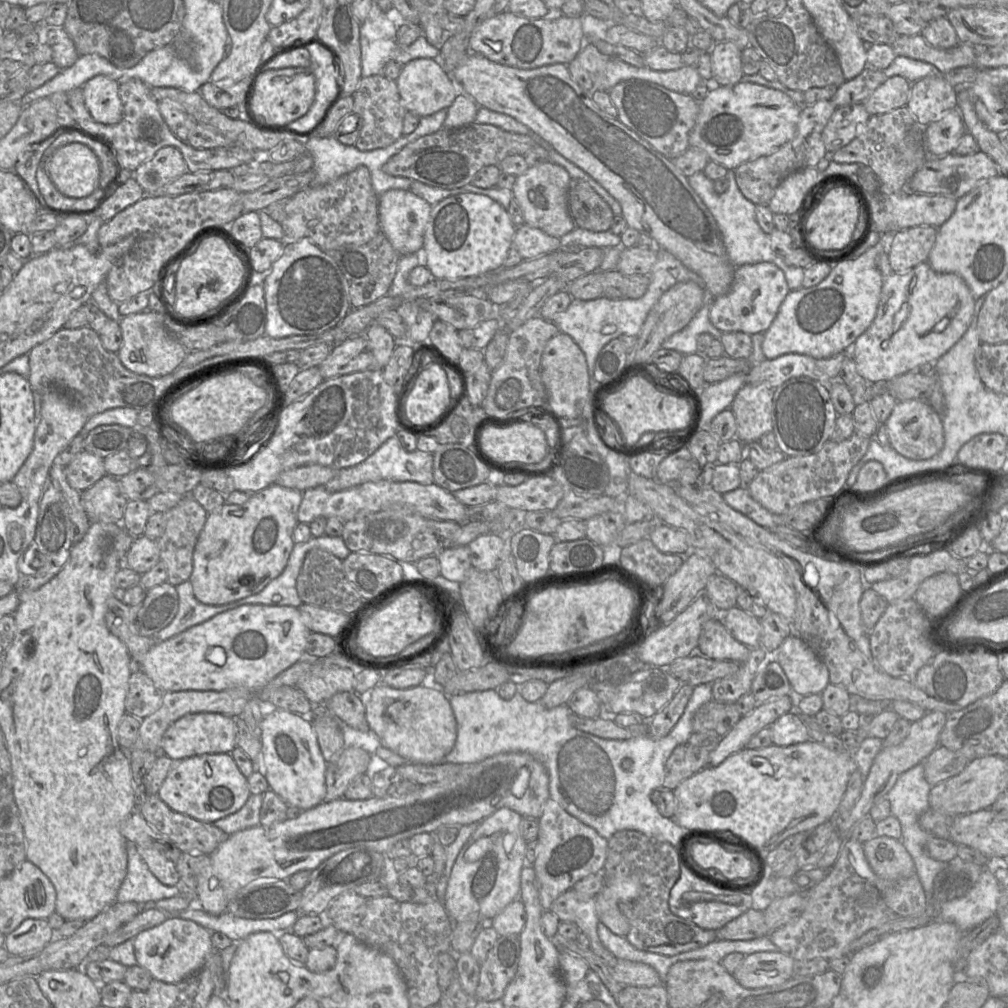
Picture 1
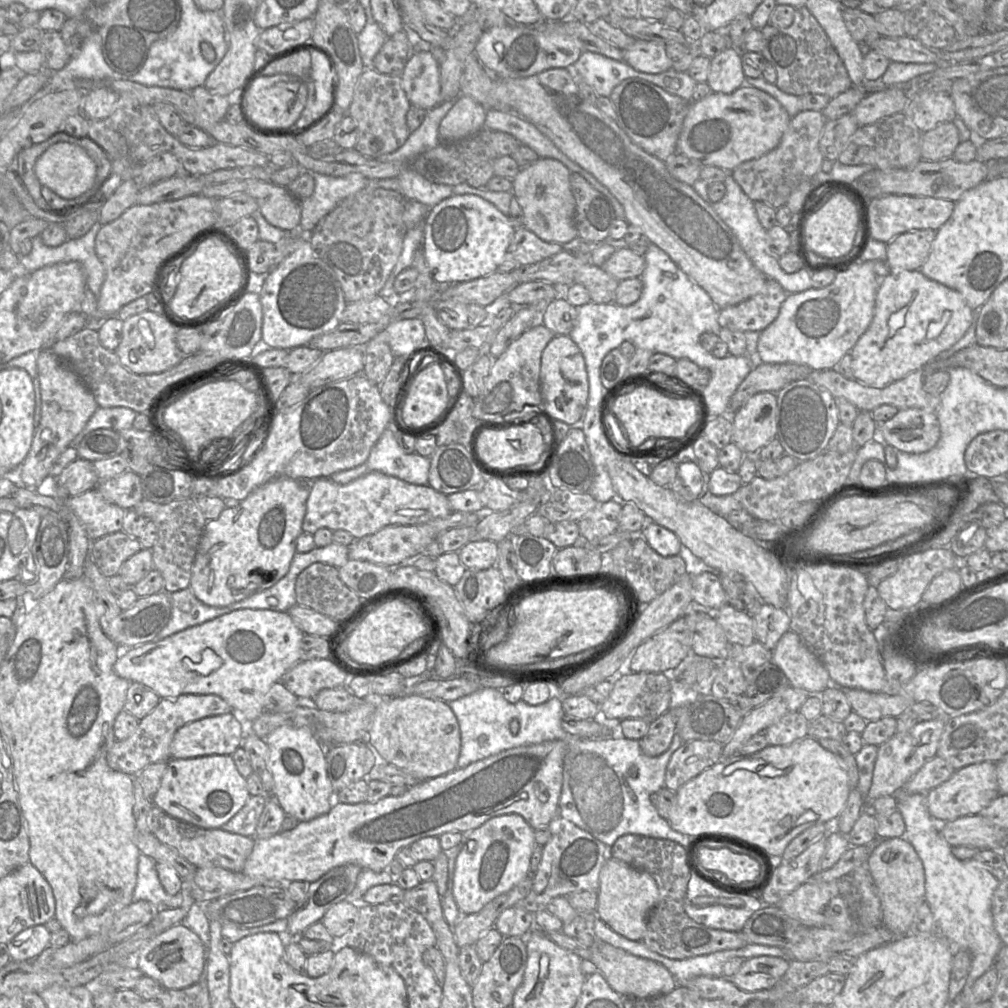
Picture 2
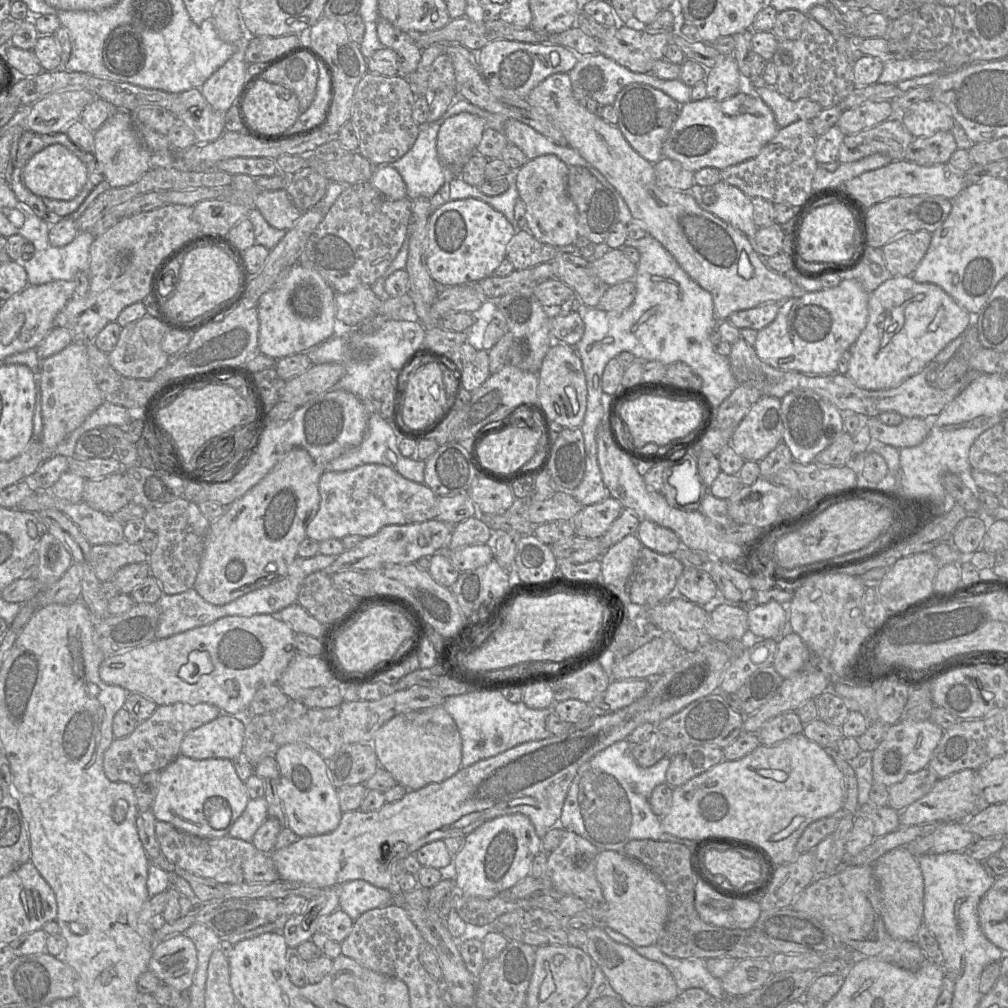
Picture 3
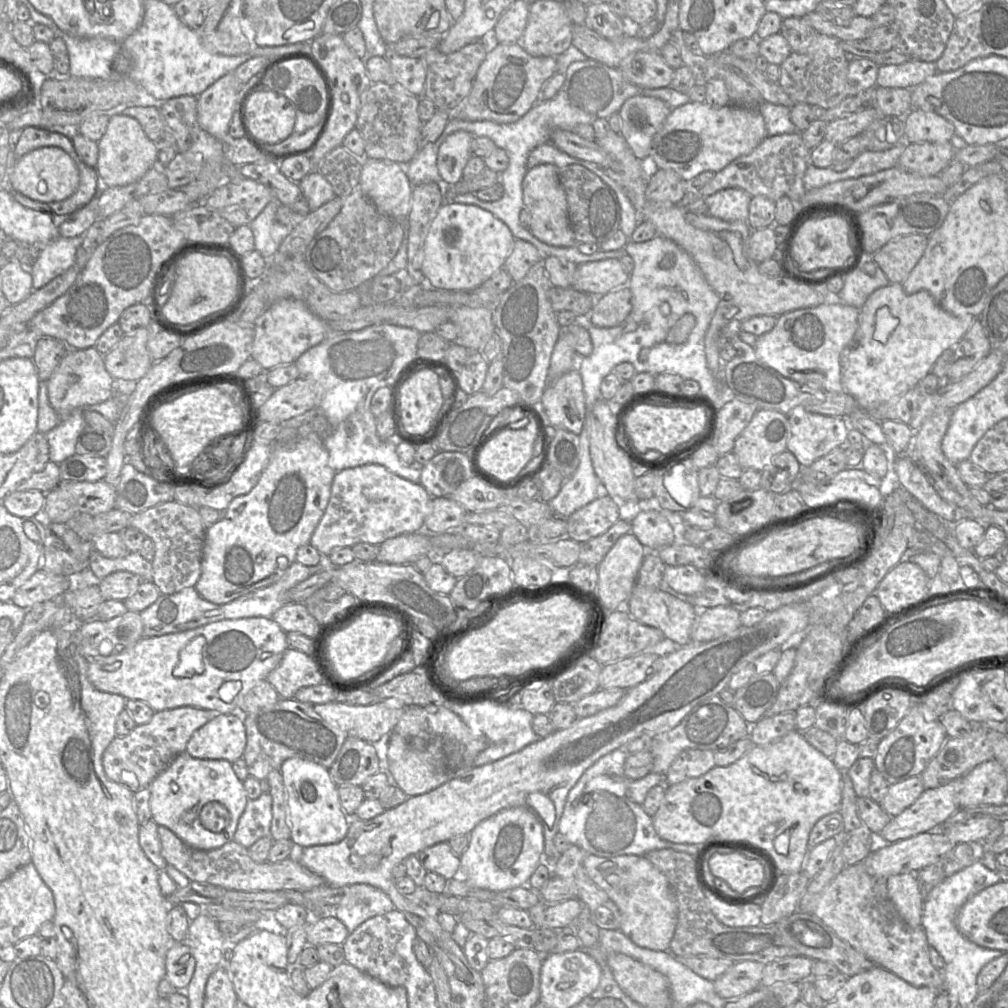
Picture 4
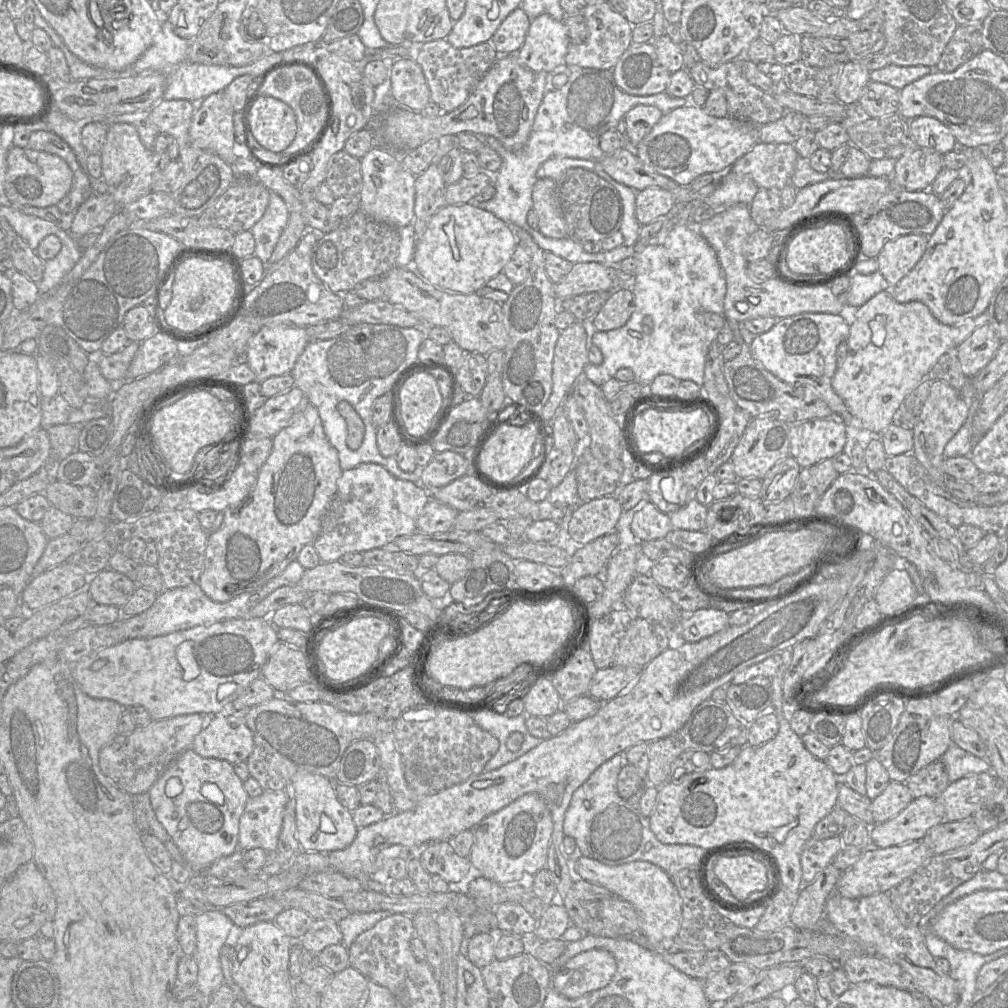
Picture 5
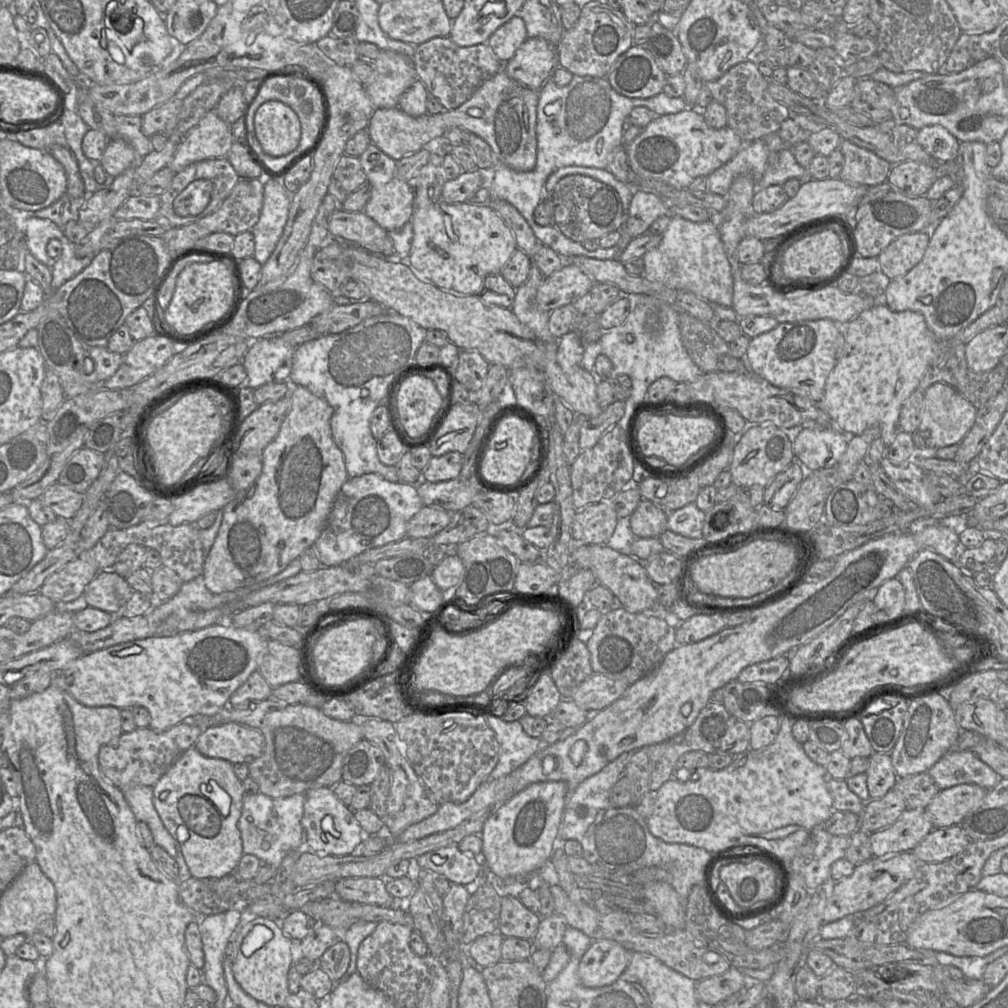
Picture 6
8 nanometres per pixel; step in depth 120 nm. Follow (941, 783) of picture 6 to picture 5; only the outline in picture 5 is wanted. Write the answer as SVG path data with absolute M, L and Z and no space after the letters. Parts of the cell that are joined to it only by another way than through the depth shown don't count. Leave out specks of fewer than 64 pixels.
M952 743L940 759L947 770L950 782L957 781L969 774L992 772L987 760L979 758Z

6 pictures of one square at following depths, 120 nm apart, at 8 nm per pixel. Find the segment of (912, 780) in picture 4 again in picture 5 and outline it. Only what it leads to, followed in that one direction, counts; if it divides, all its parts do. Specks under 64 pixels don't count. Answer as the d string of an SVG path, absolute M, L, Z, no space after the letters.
M891 780L884 791L872 800L874 823L883 823L899 814L912 800L913 797L906 783Z

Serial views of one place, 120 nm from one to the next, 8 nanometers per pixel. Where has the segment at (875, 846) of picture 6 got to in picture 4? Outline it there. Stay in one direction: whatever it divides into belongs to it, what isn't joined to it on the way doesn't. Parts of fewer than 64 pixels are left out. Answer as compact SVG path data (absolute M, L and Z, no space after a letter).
M963 777L956 778L940 787L925 789L918 799L902 813L891 817L890 822L879 833L890 842L907 839L920 833L928 832L936 826L941 826L958 809L958 793L962 789Z

